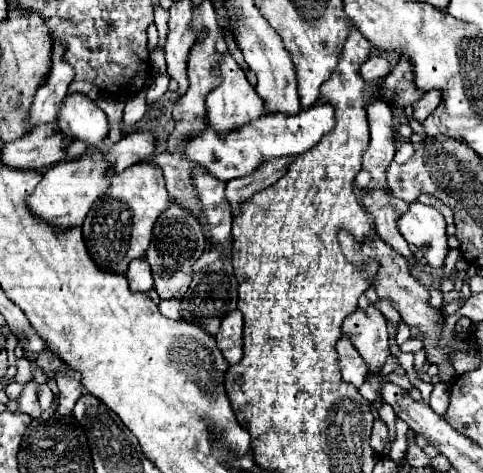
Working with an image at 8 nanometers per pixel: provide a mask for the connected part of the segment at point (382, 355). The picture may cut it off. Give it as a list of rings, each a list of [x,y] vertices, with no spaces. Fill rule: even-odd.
[[[376,307],[356,309],[344,321],[344,335],[350,337],[358,353],[370,367],[370,373],[378,373],[390,355],[386,319]]]

